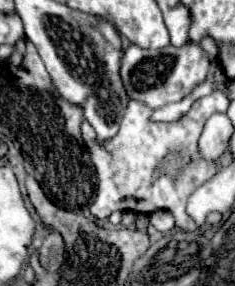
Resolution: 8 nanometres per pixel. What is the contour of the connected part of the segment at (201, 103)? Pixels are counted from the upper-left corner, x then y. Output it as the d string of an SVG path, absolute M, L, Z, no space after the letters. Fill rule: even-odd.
M205 98L193 102L191 110L179 122L153 122L151 108L143 102L131 100L127 114L121 122L121 130L109 138L99 140L89 124L81 124L83 142L87 146L87 154L97 170L99 188L97 198L91 204L91 214L95 218L109 218L113 212L135 212L135 214L151 214L155 210L169 210L175 216L177 228L184 231L194 231L196 224L186 212L189 194L199 188L205 180L209 180L217 170L217 160L207 162L197 152L197 142L203 132L205 120L213 112L205 112ZM169 152L189 152L189 164L171 180L153 182L153 172L161 166L163 158Z

